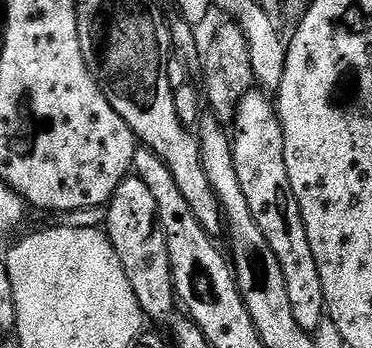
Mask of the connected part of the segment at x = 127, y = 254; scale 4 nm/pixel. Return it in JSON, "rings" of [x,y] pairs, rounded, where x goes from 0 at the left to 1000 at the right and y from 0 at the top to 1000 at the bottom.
{"rings":[[[349,503],[325,526],[285,595],[282,667],[328,747],[331,779],[360,828],[374,879],[390,908],[425,928],[452,928],[478,888],[478,856],[465,825],[454,713],[446,710],[444,670],[422,618],[422,586],[403,537],[374,509]]]}

